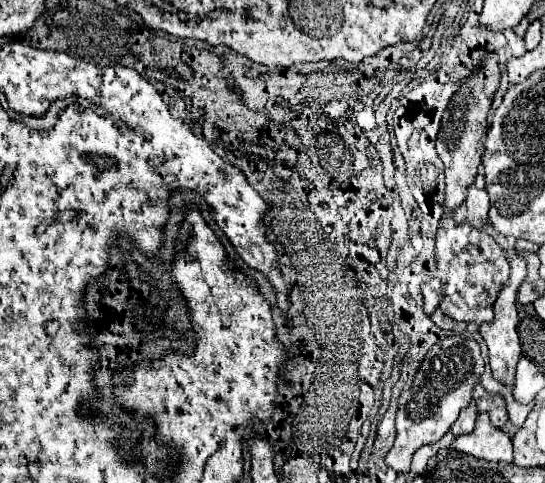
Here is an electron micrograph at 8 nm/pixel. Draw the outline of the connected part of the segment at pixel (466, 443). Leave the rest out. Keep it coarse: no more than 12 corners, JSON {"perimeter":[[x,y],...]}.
{"perimeter":[[479,414],[451,446],[489,462],[513,462],[511,438]]}

